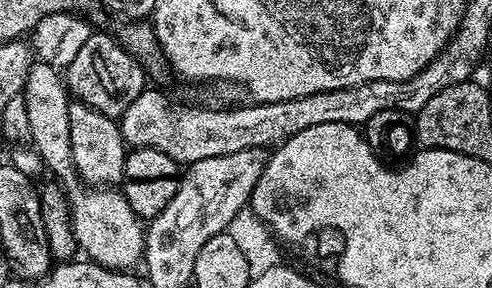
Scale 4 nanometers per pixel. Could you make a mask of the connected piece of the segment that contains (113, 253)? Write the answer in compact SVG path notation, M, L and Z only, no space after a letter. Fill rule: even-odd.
M38 61L32 62L29 73L27 74L27 80L23 83L23 90L21 92L23 100L25 101L25 113L29 113L29 133L31 138L29 140L30 146L34 147L38 151L41 161L43 162L44 168L50 173L59 183L62 184L62 187L67 193L68 205L71 206L71 219L72 219L72 231L75 234L76 241L78 243L78 250L86 256L88 260L92 263L99 263L103 267L109 268L111 271L125 271L131 268L134 268L134 263L137 264L143 258L143 240L145 238L145 223L144 220L140 219L138 215L135 214L135 211L129 205L129 201L126 197L123 196L122 190L119 189L100 189L97 187L92 187L83 182L80 179L77 169L73 165L73 149L69 145L69 105L72 100L69 98L69 92L67 90L67 85L64 79L64 76L61 74L60 68L51 67L48 63L41 63Z

